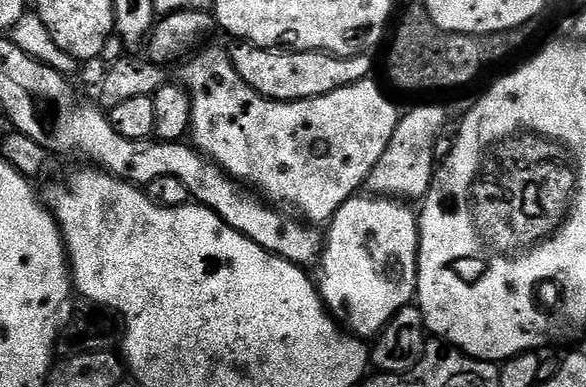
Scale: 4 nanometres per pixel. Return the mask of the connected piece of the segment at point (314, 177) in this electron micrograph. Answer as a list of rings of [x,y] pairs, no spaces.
[[[228,50],[205,51],[185,71],[184,86],[192,104],[191,139],[193,135],[197,150],[226,175],[250,188],[258,187],[253,189],[274,204],[294,207],[289,209],[302,220],[325,225],[348,199],[360,192],[357,191],[360,187],[366,186],[371,169],[375,169],[379,157],[383,157],[397,128],[399,110],[381,92],[380,85],[373,82],[372,78],[360,79],[314,99],[278,103],[275,99],[264,99],[241,80]]]

